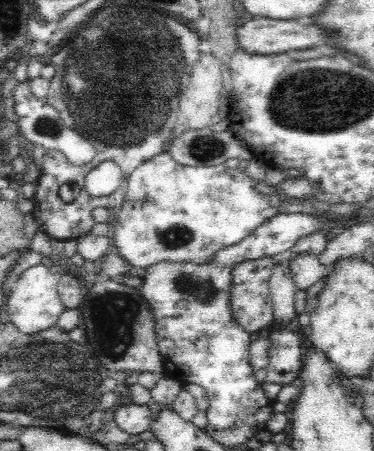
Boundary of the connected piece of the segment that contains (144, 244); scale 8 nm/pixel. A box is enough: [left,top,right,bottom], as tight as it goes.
[113,151,281,268]

